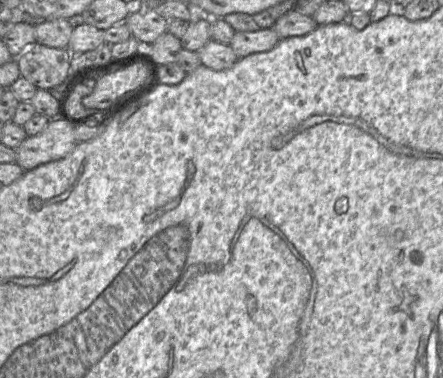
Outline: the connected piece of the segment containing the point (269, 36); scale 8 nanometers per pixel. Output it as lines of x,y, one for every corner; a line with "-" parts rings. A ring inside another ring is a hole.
263,28
257,31
236,31
229,45
238,59
252,53
271,50
280,38
272,28

